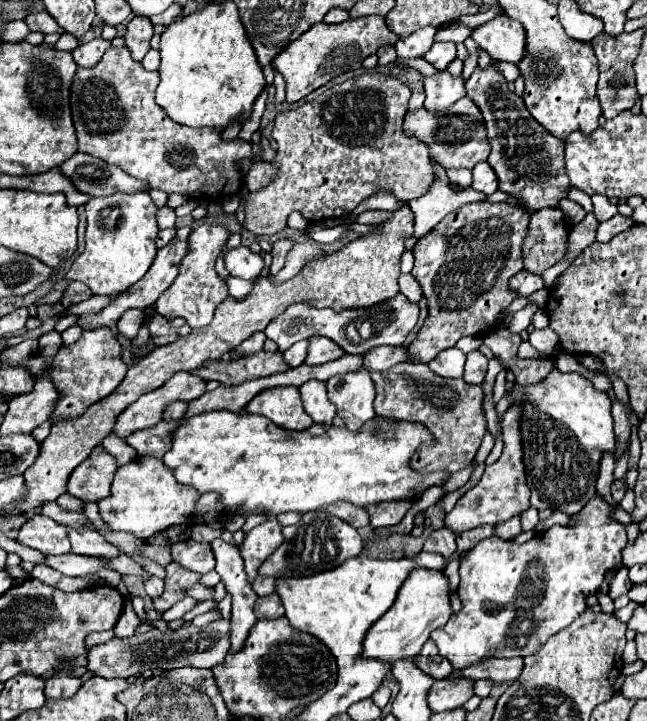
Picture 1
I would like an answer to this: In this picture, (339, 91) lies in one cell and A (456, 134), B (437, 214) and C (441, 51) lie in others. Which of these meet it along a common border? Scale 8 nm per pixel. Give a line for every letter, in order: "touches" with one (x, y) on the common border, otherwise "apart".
A: touches (415, 138)
B: touches (428, 190)
C: apart

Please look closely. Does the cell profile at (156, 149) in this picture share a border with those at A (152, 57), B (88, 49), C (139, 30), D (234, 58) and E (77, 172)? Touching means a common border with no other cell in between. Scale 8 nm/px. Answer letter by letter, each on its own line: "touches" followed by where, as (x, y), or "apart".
A: touches (147, 69)
B: touches (96, 62)
C: touches (131, 55)
D: touches (171, 118)
E: touches (117, 166)

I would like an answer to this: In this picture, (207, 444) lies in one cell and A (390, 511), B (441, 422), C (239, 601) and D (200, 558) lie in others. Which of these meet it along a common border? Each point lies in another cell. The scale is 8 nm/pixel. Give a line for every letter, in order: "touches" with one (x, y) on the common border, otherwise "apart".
A: touches (388, 500)
B: touches (419, 445)
C: apart
D: apart

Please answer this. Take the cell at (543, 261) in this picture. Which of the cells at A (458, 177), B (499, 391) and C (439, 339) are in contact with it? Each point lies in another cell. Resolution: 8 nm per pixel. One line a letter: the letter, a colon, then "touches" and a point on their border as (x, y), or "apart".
A: apart
B: apart
C: touches (524, 240)

